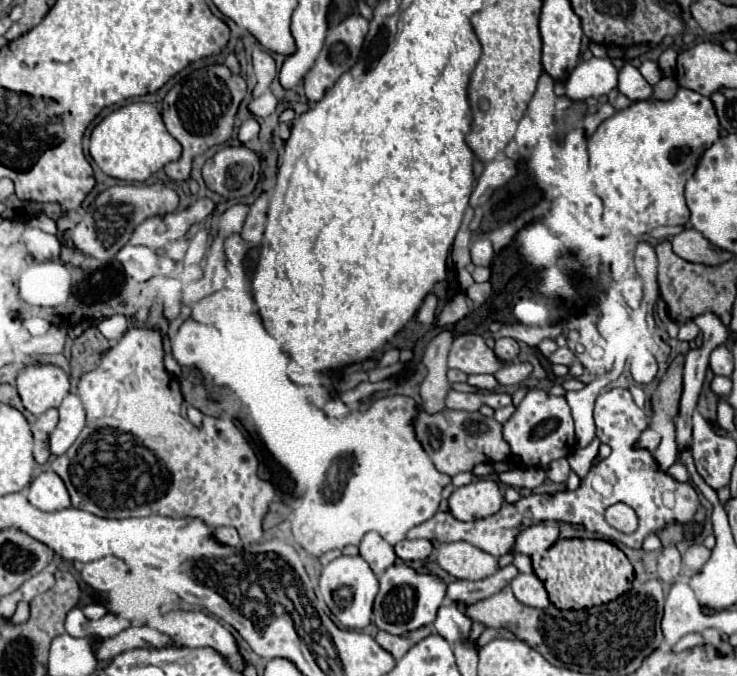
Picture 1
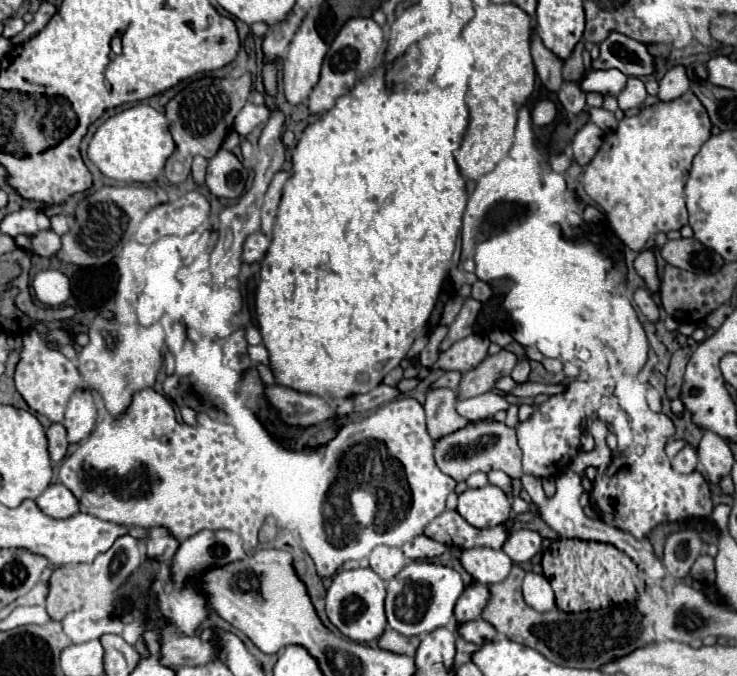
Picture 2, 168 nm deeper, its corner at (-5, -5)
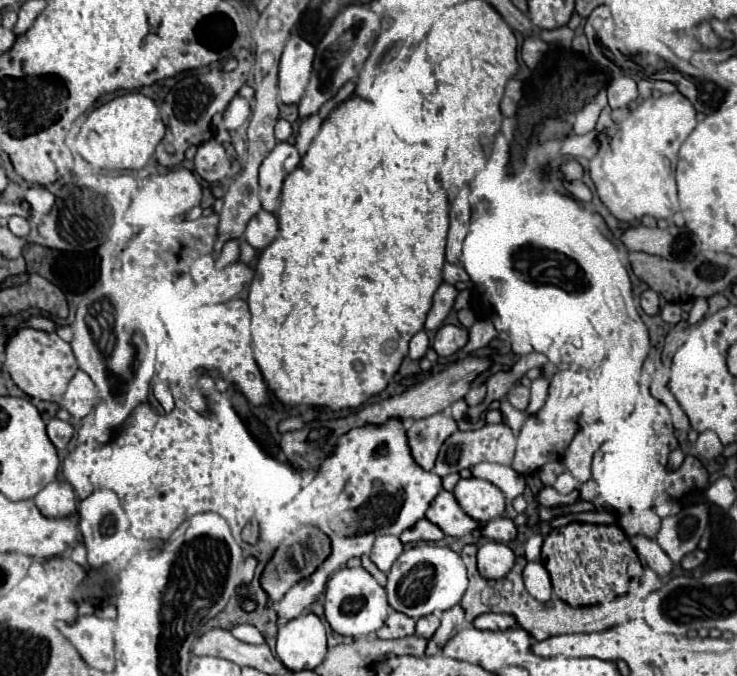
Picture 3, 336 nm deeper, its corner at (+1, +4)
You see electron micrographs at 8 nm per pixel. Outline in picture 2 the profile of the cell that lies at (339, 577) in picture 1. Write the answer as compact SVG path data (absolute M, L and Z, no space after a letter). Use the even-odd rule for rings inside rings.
M372 568L340 570L338 574L334 574L326 594L326 614L330 622L350 640L370 642L378 638L386 628L384 598L386 598L386 586Z

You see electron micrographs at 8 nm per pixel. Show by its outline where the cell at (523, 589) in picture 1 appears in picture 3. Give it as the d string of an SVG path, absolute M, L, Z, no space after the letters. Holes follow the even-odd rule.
M528 563L524 569L524 583L530 595L538 601L550 601L552 599L552 581L542 563Z

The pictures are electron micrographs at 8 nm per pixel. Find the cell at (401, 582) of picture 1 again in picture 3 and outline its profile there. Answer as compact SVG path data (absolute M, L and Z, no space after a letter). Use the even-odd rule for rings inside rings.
M416 545L406 549L394 561L394 567L388 573L386 593L388 593L388 603L396 611L406 613L412 619L418 619L434 611L446 611L454 607L456 603L460 603L466 587L468 587L466 565L462 563L456 551L438 545Z

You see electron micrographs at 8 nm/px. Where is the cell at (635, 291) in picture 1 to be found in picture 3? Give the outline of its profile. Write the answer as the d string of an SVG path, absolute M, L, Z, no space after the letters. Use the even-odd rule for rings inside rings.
M646 289L640 297L640 305L648 315L656 315L660 311L660 297L652 289Z

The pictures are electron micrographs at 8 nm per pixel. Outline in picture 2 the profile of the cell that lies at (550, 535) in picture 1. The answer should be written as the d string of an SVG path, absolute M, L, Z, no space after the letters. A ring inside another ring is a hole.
M514 530L502 550L510 556L512 562L524 564L542 552L542 540L544 538L534 530Z

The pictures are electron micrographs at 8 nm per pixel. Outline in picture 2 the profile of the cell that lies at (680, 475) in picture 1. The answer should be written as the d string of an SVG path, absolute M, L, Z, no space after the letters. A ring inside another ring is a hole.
M686 444L674 458L672 458L672 468L680 474L690 474L698 468L698 456L696 448L692 444Z

